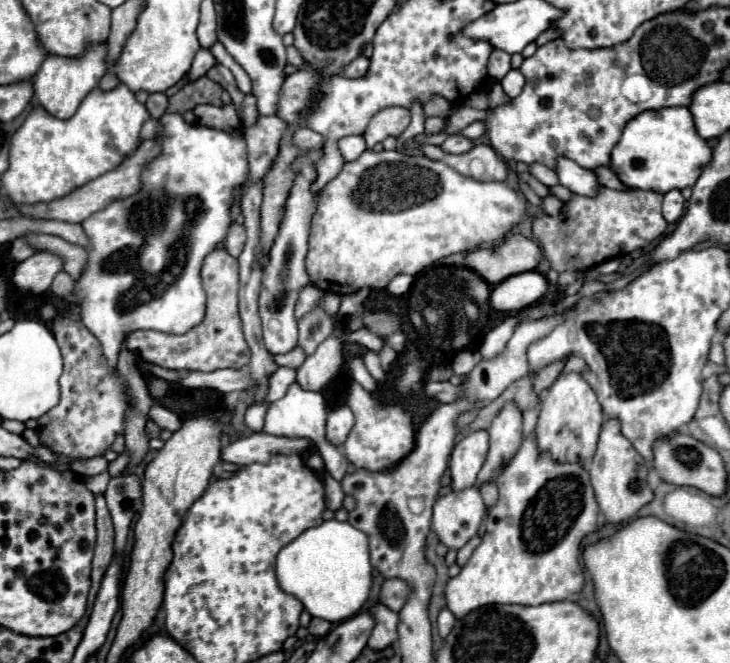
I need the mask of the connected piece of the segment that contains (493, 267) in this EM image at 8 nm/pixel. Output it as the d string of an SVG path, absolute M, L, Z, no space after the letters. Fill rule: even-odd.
M510 234L494 248L476 248L468 252L462 264L476 274L482 274L490 286L496 286L508 276L536 270L540 258L542 250L534 240L522 234Z

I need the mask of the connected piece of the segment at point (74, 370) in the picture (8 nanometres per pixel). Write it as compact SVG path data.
M76 310L66 312L54 322L54 336L64 358L64 374L60 378L62 396L52 410L38 418L36 436L58 454L72 458L100 456L126 428L126 388L118 372L108 366L100 342L82 326Z

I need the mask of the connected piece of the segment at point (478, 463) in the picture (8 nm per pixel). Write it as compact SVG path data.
M476 430L466 434L454 448L450 458L452 490L464 490L474 486L476 476L488 454L488 432Z

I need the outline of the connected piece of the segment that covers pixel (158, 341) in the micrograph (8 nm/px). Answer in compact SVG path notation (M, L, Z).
M212 250L202 266L202 284L208 296L206 318L202 324L186 334L164 334L156 330L134 330L126 336L122 348L138 352L148 362L162 368L174 370L200 370L214 372L214 350L246 350L246 340L242 334L242 322L238 316L238 260L226 250Z

